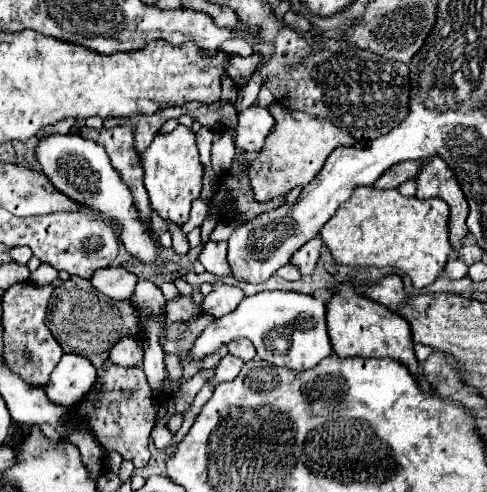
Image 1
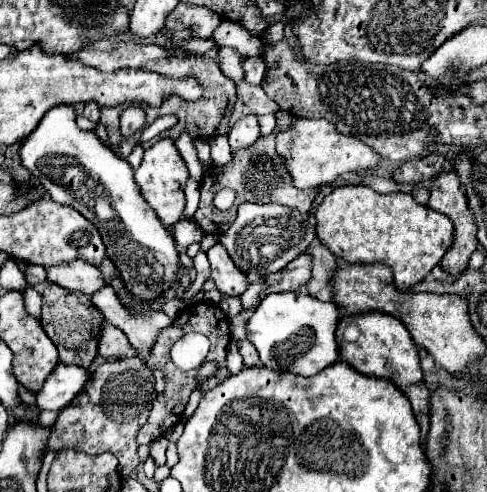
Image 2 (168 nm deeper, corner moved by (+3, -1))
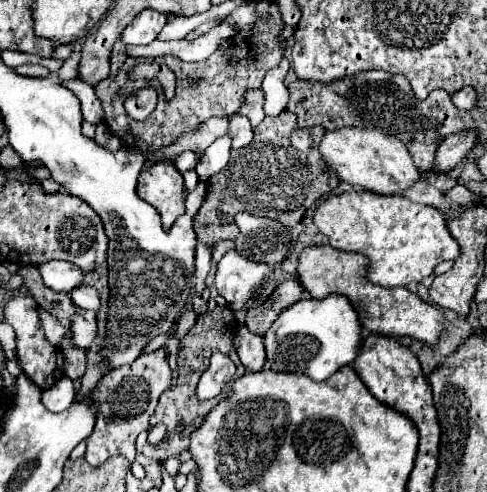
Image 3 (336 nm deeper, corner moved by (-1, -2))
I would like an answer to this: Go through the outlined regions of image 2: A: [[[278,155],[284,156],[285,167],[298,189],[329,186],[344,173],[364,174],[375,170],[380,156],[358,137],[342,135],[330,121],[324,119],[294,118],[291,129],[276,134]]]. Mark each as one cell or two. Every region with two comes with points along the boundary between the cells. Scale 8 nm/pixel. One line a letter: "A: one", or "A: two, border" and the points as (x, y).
A: one

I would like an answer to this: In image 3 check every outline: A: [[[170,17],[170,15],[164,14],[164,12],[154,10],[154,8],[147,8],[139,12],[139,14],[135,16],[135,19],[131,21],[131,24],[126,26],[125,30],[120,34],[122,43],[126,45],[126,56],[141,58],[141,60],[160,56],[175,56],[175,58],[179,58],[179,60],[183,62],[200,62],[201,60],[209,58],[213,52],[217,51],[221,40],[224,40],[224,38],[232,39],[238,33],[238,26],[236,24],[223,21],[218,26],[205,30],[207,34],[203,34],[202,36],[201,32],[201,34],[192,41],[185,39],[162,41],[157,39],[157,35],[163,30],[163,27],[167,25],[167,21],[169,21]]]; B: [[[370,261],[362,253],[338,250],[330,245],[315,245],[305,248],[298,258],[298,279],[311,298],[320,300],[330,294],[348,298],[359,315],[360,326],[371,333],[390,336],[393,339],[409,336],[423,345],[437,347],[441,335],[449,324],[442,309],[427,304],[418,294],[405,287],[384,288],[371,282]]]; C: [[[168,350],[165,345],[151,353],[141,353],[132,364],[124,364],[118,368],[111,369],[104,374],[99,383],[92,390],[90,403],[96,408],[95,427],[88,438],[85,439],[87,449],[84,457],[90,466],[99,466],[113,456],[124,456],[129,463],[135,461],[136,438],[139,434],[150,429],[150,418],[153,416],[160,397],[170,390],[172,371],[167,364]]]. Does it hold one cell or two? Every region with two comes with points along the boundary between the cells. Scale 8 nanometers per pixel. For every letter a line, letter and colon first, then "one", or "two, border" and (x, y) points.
A: two, border (156, 39), (145, 44), (126, 45)
B: one
C: one

